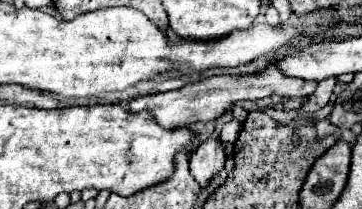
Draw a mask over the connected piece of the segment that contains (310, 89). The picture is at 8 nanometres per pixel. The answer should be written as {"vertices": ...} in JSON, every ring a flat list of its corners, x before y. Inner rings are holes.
{"vertices":[[268,65,264,71,252,73,252,75,210,77,210,79,186,85,182,89,138,97,130,101,130,111,138,113,142,109,148,109,158,125,162,125,164,129,178,129,178,127,188,127,190,123,196,123,196,121,218,119,228,107,232,107,238,101,258,101,258,99,272,97,272,95,286,97,286,99,308,99,317,87,317,82,286,77,276,65]]}

